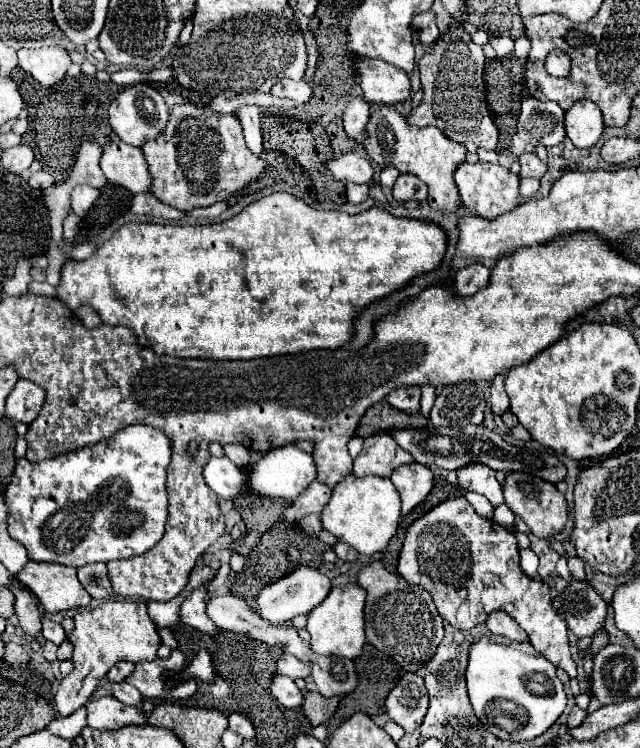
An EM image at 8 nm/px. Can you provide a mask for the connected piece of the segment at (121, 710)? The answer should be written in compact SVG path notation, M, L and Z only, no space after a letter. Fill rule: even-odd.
M114 696L94 698L86 704L88 710L88 726L98 730L116 730L126 724L144 724L144 714L136 708L130 708L116 700Z

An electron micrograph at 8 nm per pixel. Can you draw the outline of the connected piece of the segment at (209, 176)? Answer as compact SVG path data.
M180 104L172 108L166 130L156 140L148 140L142 146L142 152L146 156L146 162L150 164L150 174L154 178L152 194L164 204L174 206L178 210L194 210L210 206L218 200L230 200L232 194L246 188L250 182L256 182L256 178L260 176L260 168L264 164L262 158L254 156L244 144L242 125L234 113L212 112L206 108L194 108L192 104Z

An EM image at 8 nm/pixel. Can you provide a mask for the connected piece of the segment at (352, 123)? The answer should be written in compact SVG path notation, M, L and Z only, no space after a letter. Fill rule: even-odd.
M352 98L348 100L348 106L344 110L344 130L346 134L356 140L360 146L364 146L366 136L366 124L370 120L370 108L364 98Z

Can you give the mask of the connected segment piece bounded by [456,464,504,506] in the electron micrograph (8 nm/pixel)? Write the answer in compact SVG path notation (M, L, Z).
M466 464L456 472L458 472L458 484L464 490L472 490L476 494L486 496L492 506L498 506L504 502L502 486L496 482L496 474L492 468L484 464Z

